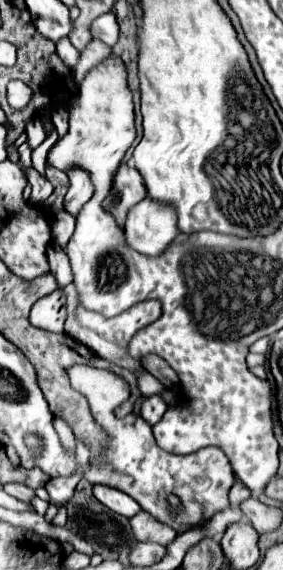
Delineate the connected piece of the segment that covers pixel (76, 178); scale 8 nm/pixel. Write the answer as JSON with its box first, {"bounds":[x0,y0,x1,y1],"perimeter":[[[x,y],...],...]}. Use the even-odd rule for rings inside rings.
{"bounds":[64,170,94,218],"perimeter":[[[70,170],[68,178],[70,178],[70,190],[64,198],[64,210],[76,218],[82,206],[92,198],[94,186],[90,182],[88,172],[82,172],[82,170]]]}

